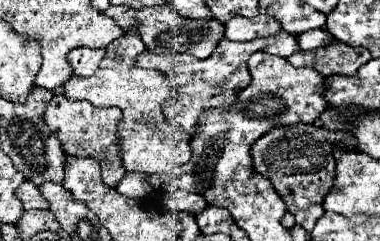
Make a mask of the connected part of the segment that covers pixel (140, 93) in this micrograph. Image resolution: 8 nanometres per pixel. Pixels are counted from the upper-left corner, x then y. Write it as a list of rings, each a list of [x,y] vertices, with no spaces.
[[[132,27],[126,31],[124,37],[112,41],[106,47],[106,55],[100,61],[100,67],[96,69],[96,73],[92,77],[80,77],[80,75],[72,75],[66,83],[64,83],[64,95],[70,101],[90,101],[96,107],[118,107],[124,117],[122,117],[122,127],[120,127],[120,149],[122,149],[122,161],[126,171],[142,171],[142,173],[170,173],[174,167],[180,167],[184,163],[188,163],[192,151],[190,151],[190,135],[184,135],[184,131],[172,123],[166,121],[164,117],[164,105],[172,99],[172,87],[168,83],[168,77],[158,71],[158,69],[142,69],[136,65],[136,57],[142,55],[146,51],[140,35],[138,35],[138,27]]]

